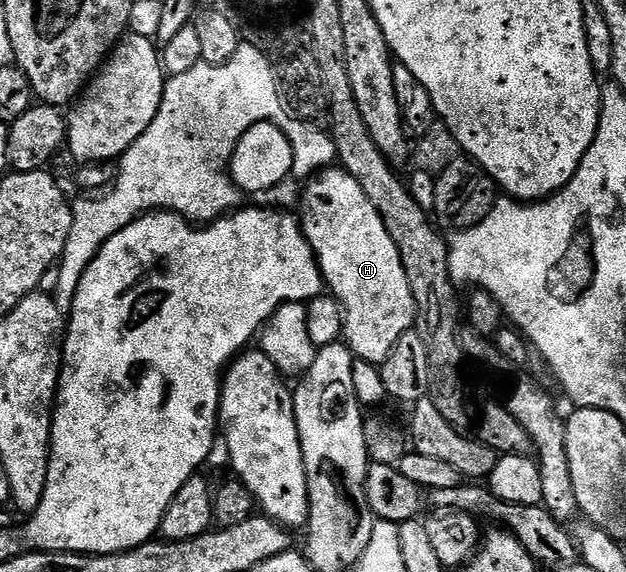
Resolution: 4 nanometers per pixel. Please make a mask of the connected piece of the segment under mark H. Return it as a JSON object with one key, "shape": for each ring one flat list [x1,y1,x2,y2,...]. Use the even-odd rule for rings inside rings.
{"shape":[[339,166,324,171,315,179,319,178,320,180,313,181,303,192,303,232,315,252,315,260,323,275,324,285,343,307,343,335,347,347,358,359,379,366,393,350,401,334,412,331,415,322,415,299,409,286,407,271,381,214,374,208,373,203,369,202,357,179]]}

